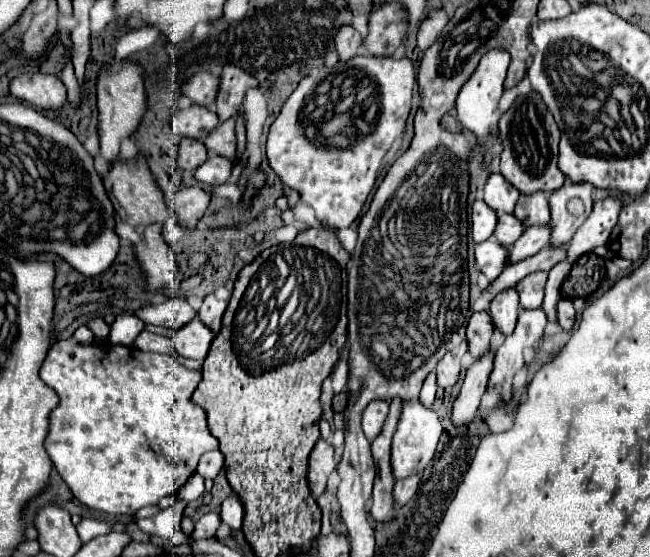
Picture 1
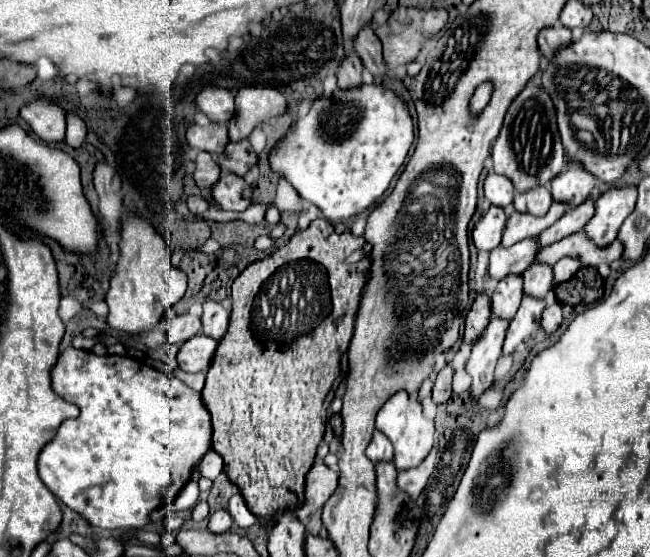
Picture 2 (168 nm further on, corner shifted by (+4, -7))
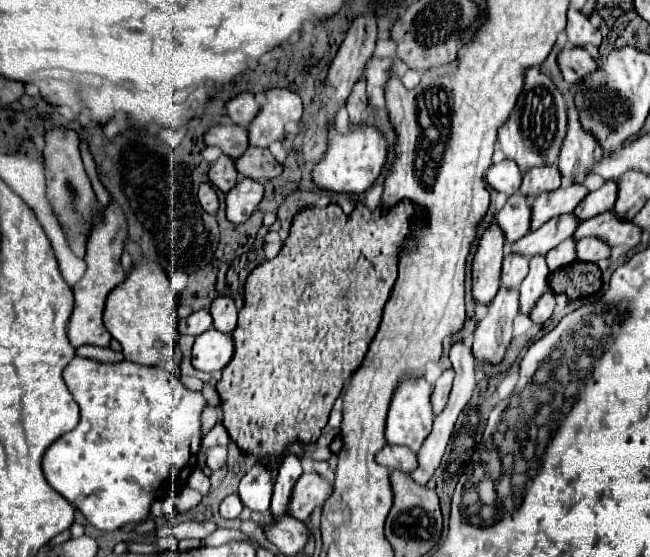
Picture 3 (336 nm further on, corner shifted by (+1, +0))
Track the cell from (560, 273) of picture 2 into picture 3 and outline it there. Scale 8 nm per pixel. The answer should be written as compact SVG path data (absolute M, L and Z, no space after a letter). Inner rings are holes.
M582 238L578 240L578 260L584 262L598 262L602 258L610 258L610 246L602 238Z

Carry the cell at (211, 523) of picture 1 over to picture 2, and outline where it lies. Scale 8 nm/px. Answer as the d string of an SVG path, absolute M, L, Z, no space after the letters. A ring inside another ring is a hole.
M221 509L221 511L215 511L215 513L211 513L209 515L209 523L207 523L207 529L211 531L211 533L225 533L225 531L229 531L231 529L231 525L233 525L233 519L231 519L231 515L225 511L225 509Z

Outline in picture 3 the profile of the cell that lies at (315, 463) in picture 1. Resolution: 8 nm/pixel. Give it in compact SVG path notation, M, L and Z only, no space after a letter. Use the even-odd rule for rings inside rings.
M301 457L301 462L303 473L296 486L292 488L286 514L304 522L312 514L312 510L322 506L324 500L330 496L332 484L324 482L322 476L316 474L312 460Z

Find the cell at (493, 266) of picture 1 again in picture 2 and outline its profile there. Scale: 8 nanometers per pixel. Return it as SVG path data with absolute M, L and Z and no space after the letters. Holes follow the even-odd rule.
M525 239L519 241L507 249L503 247L495 247L489 253L489 277L499 281L507 275L521 275L535 259L537 255L537 245L535 239Z

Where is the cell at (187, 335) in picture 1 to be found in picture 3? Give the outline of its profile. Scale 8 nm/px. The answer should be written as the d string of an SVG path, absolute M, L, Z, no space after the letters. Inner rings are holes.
M210 328L200 334L192 348L192 364L202 372L222 372L234 356L234 340L230 334Z

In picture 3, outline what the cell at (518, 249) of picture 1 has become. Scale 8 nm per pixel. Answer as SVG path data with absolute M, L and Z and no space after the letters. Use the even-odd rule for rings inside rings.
M608 180L604 182L598 190L590 192L584 200L584 204L580 204L580 208L576 208L576 216L580 216L580 220L588 220L600 212L612 210L618 198L618 184Z

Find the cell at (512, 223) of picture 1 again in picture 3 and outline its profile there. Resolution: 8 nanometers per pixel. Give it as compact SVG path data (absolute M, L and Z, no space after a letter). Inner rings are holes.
M578 182L570 186L560 186L558 190L552 192L542 192L532 202L532 230L538 230L554 216L574 212L574 208L586 198L586 194L588 188Z

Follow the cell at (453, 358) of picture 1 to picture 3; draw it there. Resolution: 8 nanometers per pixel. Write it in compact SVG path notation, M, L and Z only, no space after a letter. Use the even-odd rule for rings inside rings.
M446 370L436 386L434 386L434 392L432 392L432 406L434 406L434 414L440 414L448 402L448 396L450 396L450 390L452 390L452 380L454 380L454 372L452 370Z

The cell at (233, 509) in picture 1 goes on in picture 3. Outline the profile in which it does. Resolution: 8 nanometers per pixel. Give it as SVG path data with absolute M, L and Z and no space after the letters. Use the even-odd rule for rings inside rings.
M256 464L240 482L238 494L246 508L264 512L270 508L270 498L274 490L272 470L266 464Z

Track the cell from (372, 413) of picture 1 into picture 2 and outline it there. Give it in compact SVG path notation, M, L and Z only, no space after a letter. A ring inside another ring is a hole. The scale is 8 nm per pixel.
M379 429L373 431L373 439L367 445L367 457L371 461L381 461L381 459L391 461L393 457L393 445L389 443L389 439L385 439L385 435Z

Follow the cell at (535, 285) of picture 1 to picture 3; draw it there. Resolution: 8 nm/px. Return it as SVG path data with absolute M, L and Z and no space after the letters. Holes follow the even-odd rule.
M574 238L564 240L564 242L558 244L556 248L552 248L552 252L546 254L546 260L548 260L550 272L558 270L558 268L564 266L564 264L572 264L572 262L576 260L576 240L574 240Z

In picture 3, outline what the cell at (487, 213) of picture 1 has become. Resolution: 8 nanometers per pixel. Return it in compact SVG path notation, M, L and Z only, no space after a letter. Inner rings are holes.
M520 192L508 198L506 206L496 214L496 222L504 230L508 242L524 238L530 232L530 220L532 220L532 208L528 204L528 198Z

